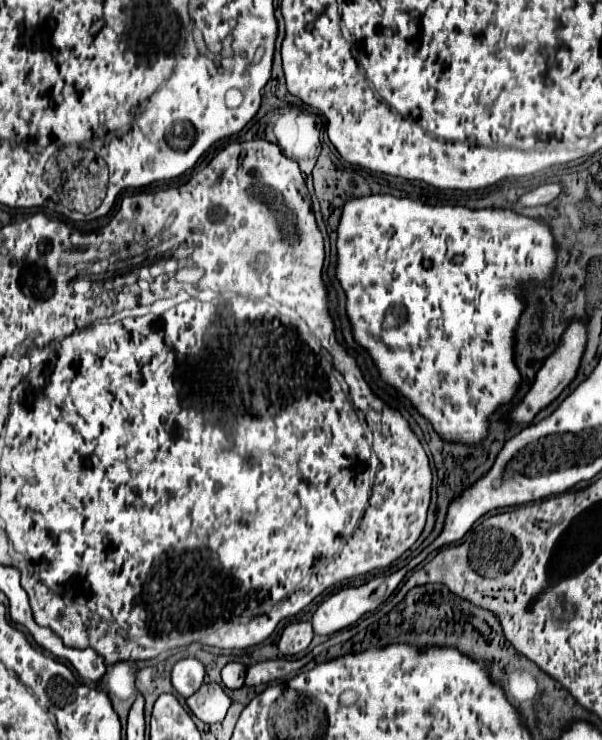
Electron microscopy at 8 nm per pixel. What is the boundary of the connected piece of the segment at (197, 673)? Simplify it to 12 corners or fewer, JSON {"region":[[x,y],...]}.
{"region":[[183,658],[171,670],[171,684],[189,698],[205,678],[197,658]]}

